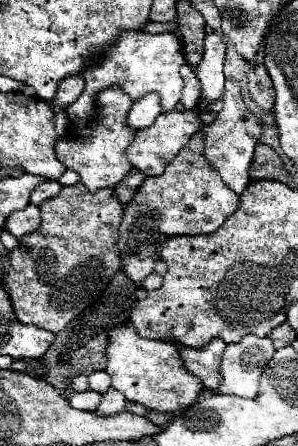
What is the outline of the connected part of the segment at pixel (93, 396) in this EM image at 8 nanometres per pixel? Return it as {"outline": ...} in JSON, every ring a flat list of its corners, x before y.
{"outline":[[83,391,83,393,73,393,71,395,71,405,75,409,83,409,83,411,95,411,99,401,101,401,101,393,97,391]]}

